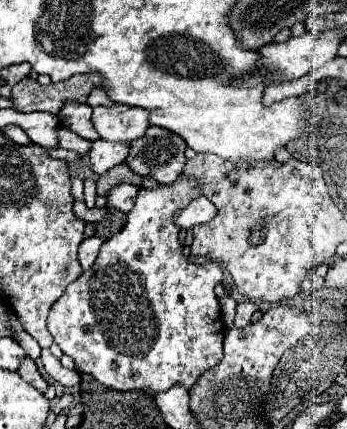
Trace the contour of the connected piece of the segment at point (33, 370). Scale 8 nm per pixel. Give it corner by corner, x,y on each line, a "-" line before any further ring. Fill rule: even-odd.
26,357
26,363
22,363
22,367
20,367
18,373
20,373
20,377
22,377
26,383
30,383
32,387
36,387
40,393
46,393
48,383
42,379
36,363
34,363
30,357

